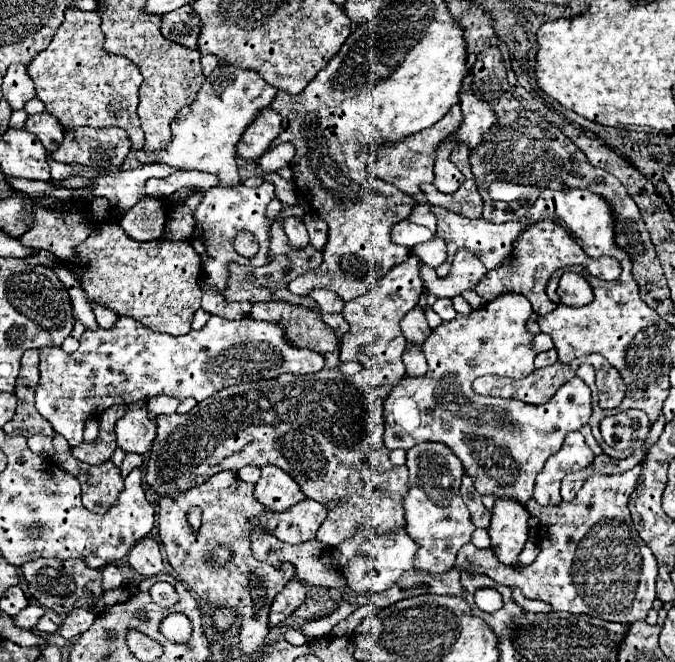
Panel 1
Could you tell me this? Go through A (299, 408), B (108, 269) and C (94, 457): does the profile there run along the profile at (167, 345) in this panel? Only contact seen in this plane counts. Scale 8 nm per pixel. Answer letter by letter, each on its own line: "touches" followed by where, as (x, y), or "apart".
A: touches (261, 379)
B: touches (151, 328)
C: touches (111, 406)

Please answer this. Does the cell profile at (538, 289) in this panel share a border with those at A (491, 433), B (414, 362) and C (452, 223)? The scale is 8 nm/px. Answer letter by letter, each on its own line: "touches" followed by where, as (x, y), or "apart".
A: touches (515, 292)
B: apart
C: touches (511, 250)

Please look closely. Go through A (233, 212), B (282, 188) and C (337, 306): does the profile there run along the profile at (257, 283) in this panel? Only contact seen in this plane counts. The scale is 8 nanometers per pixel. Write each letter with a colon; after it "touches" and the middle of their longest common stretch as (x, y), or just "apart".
A: touches (250, 265)
B: touches (293, 204)
C: touches (314, 302)

